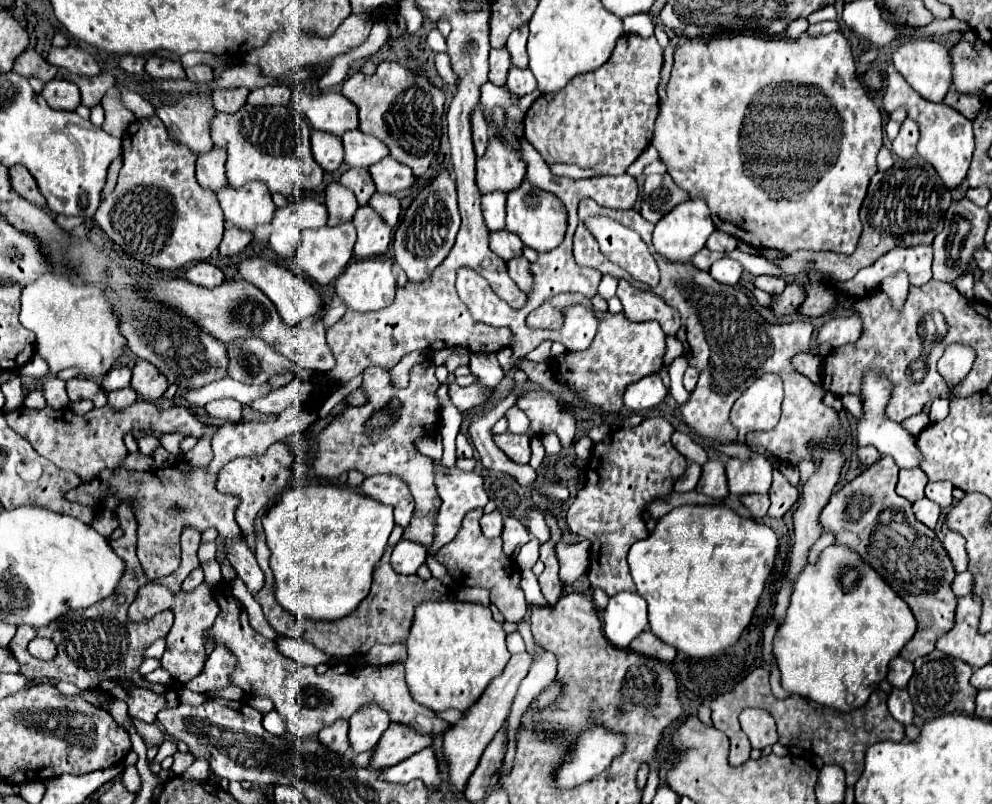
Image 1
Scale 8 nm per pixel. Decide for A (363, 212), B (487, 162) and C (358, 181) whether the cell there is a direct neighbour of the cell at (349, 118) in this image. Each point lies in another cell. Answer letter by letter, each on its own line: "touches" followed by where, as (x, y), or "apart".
A: apart
B: apart
C: apart

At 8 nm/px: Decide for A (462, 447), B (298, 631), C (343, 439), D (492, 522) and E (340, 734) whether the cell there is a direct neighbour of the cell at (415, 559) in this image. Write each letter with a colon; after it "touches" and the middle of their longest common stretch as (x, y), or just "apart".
A: apart
B: touches (400, 573)
C: touches (416, 542)
D: apart
E: apart

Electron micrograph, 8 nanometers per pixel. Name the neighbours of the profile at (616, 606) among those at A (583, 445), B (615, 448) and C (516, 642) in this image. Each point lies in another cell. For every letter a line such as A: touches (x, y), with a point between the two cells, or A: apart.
A: apart
B: touches (622, 591)
C: apart

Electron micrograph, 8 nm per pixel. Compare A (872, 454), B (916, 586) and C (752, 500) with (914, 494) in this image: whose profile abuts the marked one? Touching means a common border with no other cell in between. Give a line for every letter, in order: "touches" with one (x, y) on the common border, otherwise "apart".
A: apart
B: touches (897, 492)
C: apart

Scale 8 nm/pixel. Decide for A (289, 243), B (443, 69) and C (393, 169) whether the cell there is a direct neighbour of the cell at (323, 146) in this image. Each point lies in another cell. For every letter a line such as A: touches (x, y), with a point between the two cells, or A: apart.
A: apart
B: apart
C: apart

